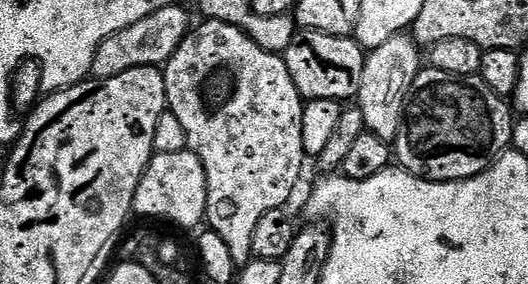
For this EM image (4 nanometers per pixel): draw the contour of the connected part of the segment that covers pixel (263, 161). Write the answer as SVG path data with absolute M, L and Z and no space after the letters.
M207 19L188 32L187 38L179 44L177 51L173 51L173 55L168 59L166 65L162 66L163 78L165 79L165 91L167 92L167 108L177 117L184 133L187 136L187 148L191 152L196 153L201 159L203 170L207 176L207 216L205 218L210 232L221 235L221 239L225 239L225 243L229 247L229 255L233 255L236 266L242 267L252 260L251 252L251 236L257 227L257 223L261 219L261 215L265 215L274 209L282 209L288 203L291 192L295 189L295 184L299 181L299 172L303 169L303 161L305 162L305 154L303 144L301 143L301 119L303 118L304 98L300 97L297 87L293 83L293 79L287 70L286 60L278 53L270 53L261 47L257 47L257 43L253 43L253 39L249 39L247 33L242 33L238 27L229 24L228 21L217 21Z

